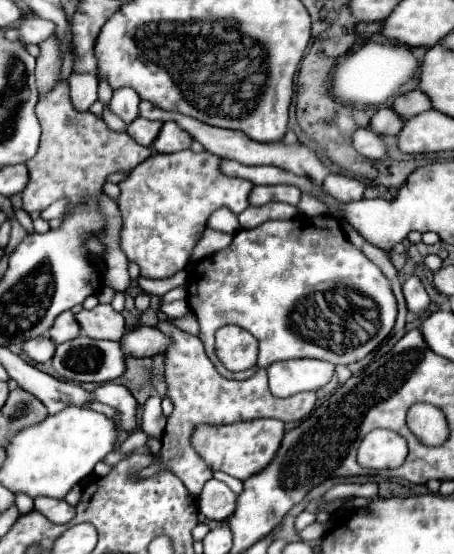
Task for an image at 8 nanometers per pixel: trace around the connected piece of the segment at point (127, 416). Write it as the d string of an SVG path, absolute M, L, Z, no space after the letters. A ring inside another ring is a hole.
M106 382L94 390L94 396L98 402L108 404L120 412L122 430L126 430L126 432L134 430L134 416L136 416L138 402L134 400L134 396L130 396L128 388L124 388L122 384L116 384L116 382Z

